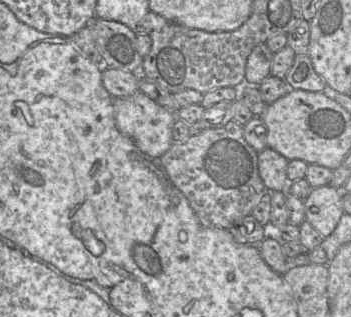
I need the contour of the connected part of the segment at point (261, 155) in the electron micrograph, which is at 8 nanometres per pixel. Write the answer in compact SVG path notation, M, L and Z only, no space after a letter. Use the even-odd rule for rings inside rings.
M266 147L258 153L258 170L268 191L286 191L289 185L287 167L289 160Z

